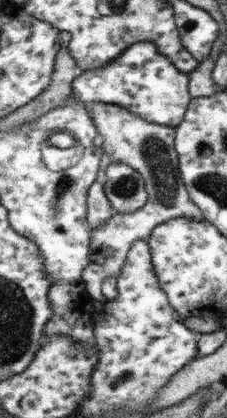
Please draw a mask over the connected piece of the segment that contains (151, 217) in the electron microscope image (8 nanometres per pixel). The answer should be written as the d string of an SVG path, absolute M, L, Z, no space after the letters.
M95 102L91 104L91 111L92 124L97 135L102 137L102 151L110 157L110 161L124 163L139 173L147 194L145 205L137 211L125 215L114 213L107 218L106 224L90 228L89 262L81 271L81 280L85 284L85 292L93 300L103 303L105 298L100 291L101 281L109 276L119 276L126 253L133 242L147 241L155 225L162 224L172 217L183 216L200 220L202 215L188 197L180 178L173 145L174 127L147 123L138 115L113 104Z

